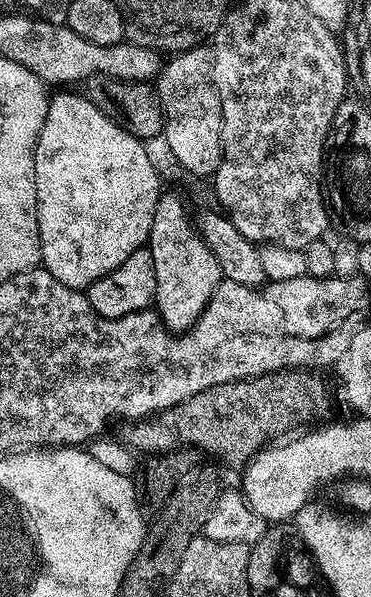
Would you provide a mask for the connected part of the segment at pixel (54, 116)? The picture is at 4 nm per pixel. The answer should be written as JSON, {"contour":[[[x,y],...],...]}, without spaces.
{"contour":[[[58,91],[54,97],[49,98],[50,106],[44,119],[44,127],[38,136],[36,151],[34,152],[34,162],[36,163],[36,199],[38,200],[38,226],[40,227],[40,247],[42,248],[42,265],[60,283],[64,283],[69,289],[85,291],[89,289],[92,282],[116,271],[128,255],[132,255],[136,250],[143,248],[149,242],[152,231],[152,219],[156,215],[156,203],[164,186],[158,182],[158,169],[154,166],[152,158],[146,154],[146,149],[141,140],[132,136],[128,131],[124,131],[115,121],[104,116],[95,105],[90,102],[90,98],[78,93],[64,93],[68,91]]]}

